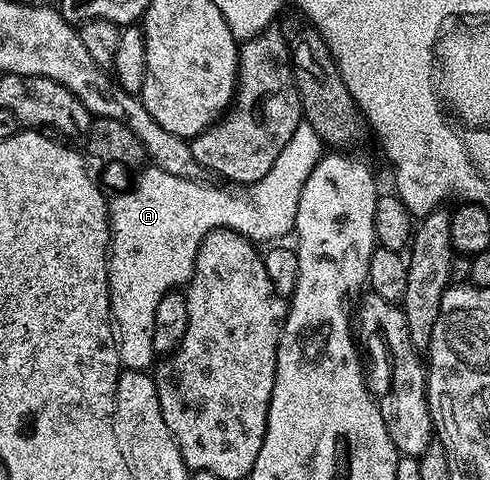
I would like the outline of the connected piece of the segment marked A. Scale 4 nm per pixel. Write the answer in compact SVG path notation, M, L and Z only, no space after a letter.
M303 121L296 125L292 141L280 149L280 157L276 157L272 169L264 173L260 182L243 190L246 191L243 195L225 186L197 183L197 178L173 176L146 165L137 172L129 189L117 192L109 200L110 253L106 268L110 282L110 318L114 325L114 344L118 346L118 362L125 370L149 372L155 366L156 305L160 305L168 292L189 284L198 250L207 235L213 231L235 231L258 245L285 240L282 238L294 229L300 189L304 189L304 181L308 181L308 175L316 169L323 154L323 139L312 125Z

